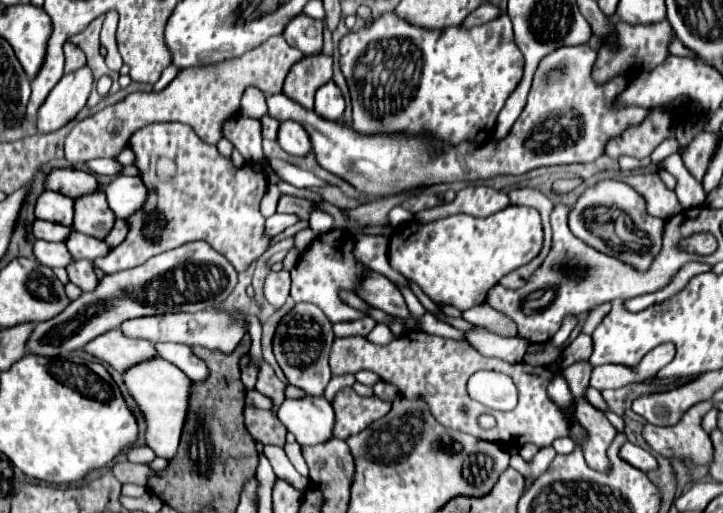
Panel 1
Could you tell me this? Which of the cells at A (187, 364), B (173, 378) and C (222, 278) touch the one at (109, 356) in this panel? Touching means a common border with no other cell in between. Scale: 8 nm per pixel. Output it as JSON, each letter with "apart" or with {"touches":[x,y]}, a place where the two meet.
{"A":{"touches":[156,349]},"B":{"touches":[140,362]},"C":{"touches":[100,334]}}

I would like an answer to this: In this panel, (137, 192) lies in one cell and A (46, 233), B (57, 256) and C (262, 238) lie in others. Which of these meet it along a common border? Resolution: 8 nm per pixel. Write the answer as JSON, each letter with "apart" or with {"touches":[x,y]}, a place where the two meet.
{"A":"apart","B":"apart","C":{"touches":[146,188]}}

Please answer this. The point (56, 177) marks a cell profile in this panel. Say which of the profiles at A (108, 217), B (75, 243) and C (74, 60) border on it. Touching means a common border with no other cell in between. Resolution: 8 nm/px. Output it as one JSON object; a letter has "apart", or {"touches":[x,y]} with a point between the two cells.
{"A":{"touches":[88,194]},"B":"apart","C":"apart"}

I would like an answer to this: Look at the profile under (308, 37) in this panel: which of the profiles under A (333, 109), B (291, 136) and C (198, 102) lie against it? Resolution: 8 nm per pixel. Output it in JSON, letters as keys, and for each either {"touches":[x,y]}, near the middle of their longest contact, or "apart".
{"A":"apart","B":"apart","C":{"touches":[292,46]}}

